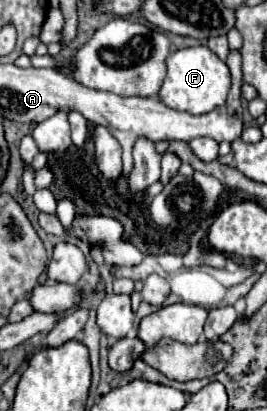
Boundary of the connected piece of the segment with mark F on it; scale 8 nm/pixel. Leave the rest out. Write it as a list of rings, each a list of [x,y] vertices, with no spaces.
[[[193,46],[169,54],[167,76],[163,80],[159,96],[163,104],[173,110],[185,110],[189,114],[205,114],[225,104],[229,88],[231,88],[231,72],[227,64],[207,46]]]

